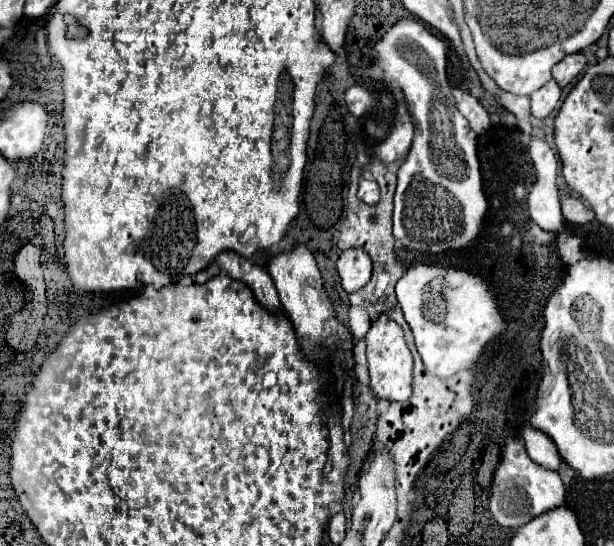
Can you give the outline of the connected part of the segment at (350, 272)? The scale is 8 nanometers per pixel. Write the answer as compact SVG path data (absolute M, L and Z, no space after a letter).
M350 248L344 250L338 258L338 276L342 280L342 288L352 294L368 284L372 276L372 262L370 256L362 248Z

